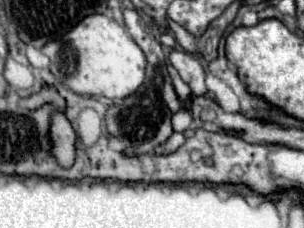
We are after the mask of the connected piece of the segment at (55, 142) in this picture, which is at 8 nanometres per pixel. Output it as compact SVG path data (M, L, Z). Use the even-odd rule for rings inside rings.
M54 111L50 115L50 153L60 167L72 167L76 159L76 131L66 113Z

